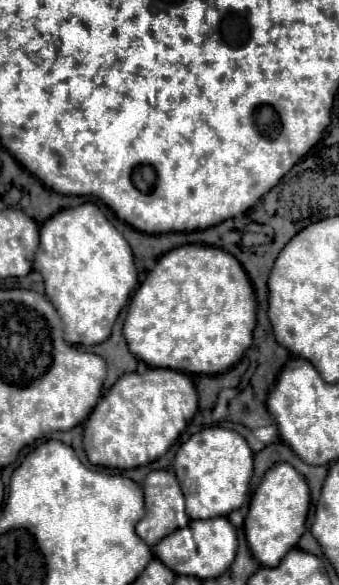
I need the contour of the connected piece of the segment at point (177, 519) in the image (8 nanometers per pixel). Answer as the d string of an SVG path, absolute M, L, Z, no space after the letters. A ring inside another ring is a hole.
M163 469L163 471L151 471L145 477L143 483L143 491L145 491L145 517L137 523L137 535L149 545L155 547L163 537L167 537L169 533L184 528L189 523L189 517L185 511L185 497L181 490L180 484L173 471Z

